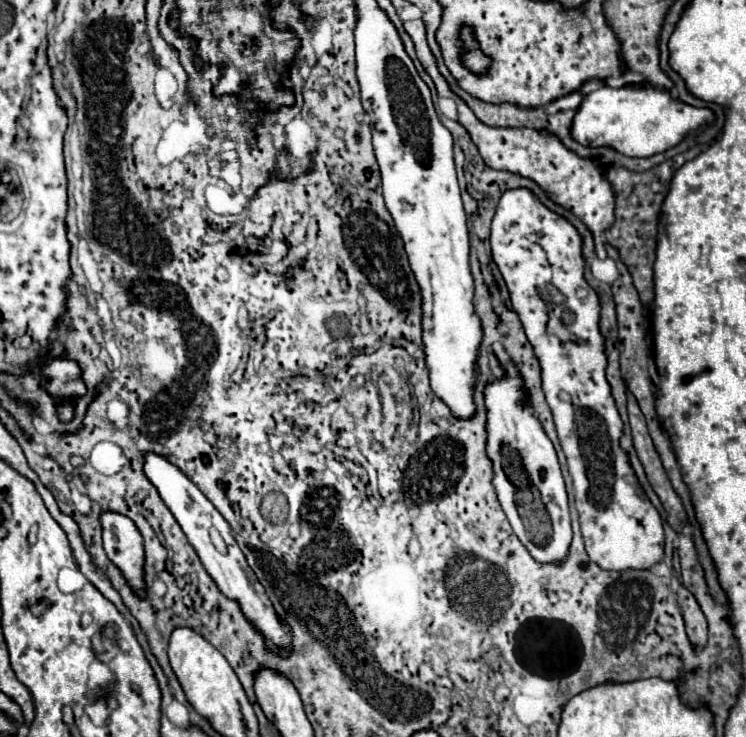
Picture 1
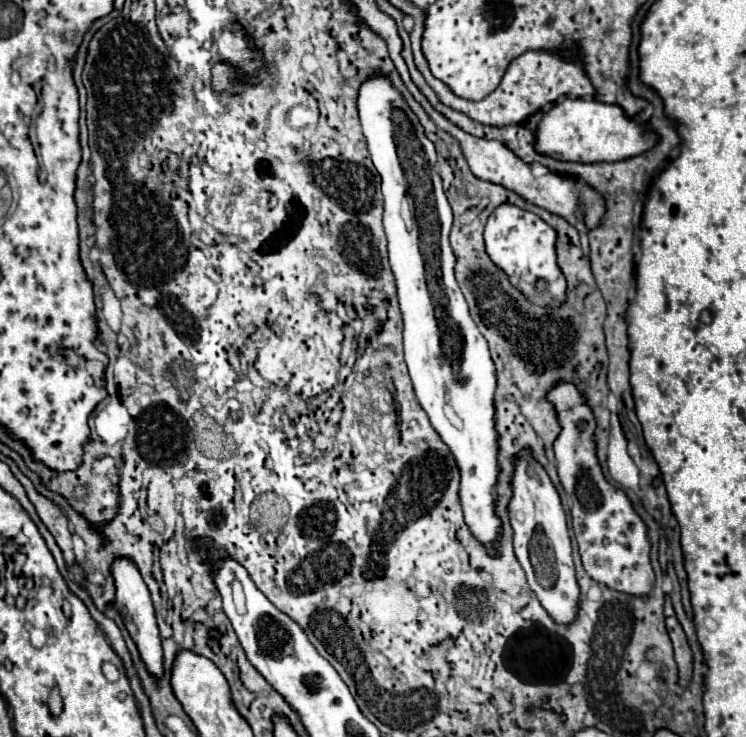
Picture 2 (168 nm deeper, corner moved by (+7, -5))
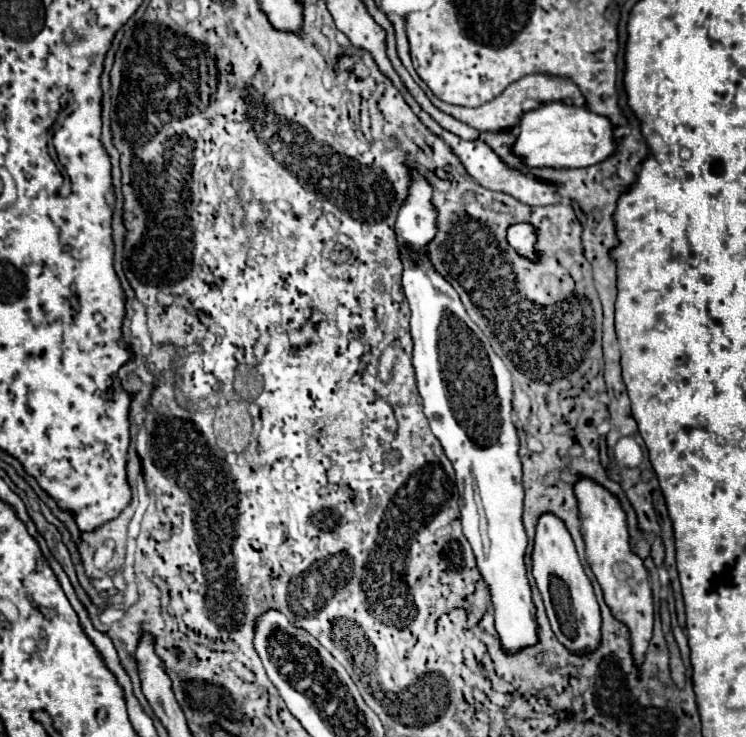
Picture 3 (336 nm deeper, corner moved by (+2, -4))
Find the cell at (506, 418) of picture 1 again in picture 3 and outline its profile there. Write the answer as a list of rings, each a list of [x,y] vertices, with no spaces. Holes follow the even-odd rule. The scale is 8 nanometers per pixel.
[[[554,512],[540,514],[536,522],[536,536],[532,546],[532,574],[542,594],[546,614],[556,638],[572,652],[596,648],[600,642],[600,608],[592,584],[576,554],[574,540],[566,524]]]

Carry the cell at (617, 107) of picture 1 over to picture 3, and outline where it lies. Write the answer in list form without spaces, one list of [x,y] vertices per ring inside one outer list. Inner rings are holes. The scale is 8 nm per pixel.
[[[548,102],[538,110],[526,112],[520,120],[520,128],[520,136],[512,150],[528,166],[582,168],[608,160],[618,148],[618,142],[614,138],[614,126],[610,126],[610,120],[594,114],[586,106]]]

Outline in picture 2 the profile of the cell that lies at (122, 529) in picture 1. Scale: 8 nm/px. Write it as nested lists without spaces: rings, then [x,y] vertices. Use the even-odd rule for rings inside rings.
[[[117,559],[113,563],[113,577],[115,577],[115,585],[117,585],[117,609],[123,617],[123,623],[131,635],[131,639],[135,641],[137,649],[139,649],[139,657],[145,663],[147,671],[155,677],[161,679],[163,677],[163,649],[161,649],[161,637],[159,637],[159,629],[157,629],[157,621],[155,621],[155,613],[153,613],[153,603],[151,603],[151,595],[137,571],[137,567],[133,567],[133,563],[129,563],[129,559]]]

